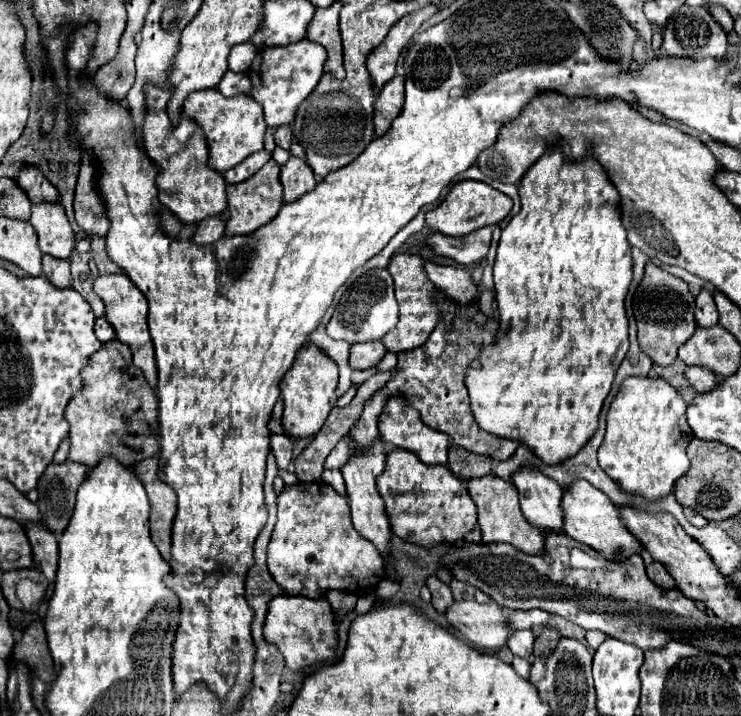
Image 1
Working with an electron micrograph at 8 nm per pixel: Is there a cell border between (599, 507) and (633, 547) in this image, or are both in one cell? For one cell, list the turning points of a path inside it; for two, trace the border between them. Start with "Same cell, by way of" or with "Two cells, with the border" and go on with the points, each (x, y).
Same cell, by way of (608, 533)

